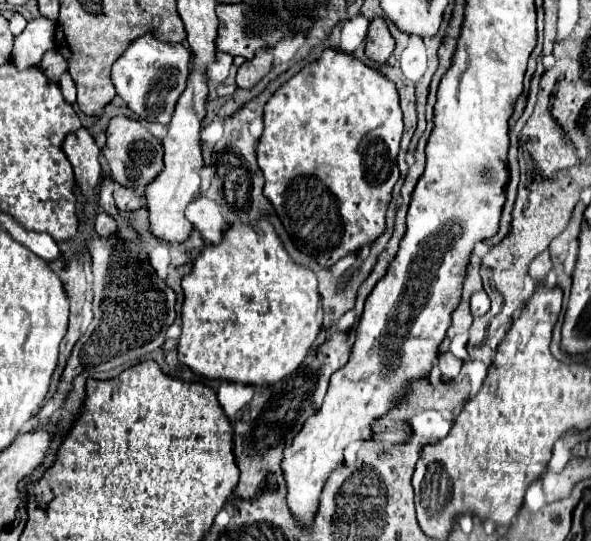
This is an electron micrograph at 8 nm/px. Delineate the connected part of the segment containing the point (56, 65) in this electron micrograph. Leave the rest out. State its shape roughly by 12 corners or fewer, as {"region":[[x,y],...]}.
{"region":[[56,49],[44,53],[40,67],[44,75],[58,81],[68,61]]}

